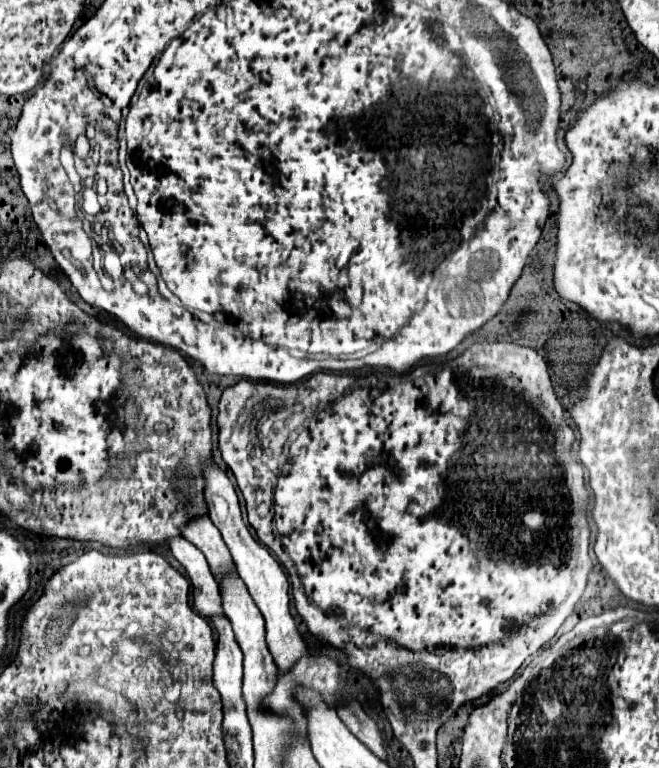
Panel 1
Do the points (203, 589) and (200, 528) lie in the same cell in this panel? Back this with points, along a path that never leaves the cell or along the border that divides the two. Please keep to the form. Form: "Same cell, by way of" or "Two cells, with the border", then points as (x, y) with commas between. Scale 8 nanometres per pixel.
Two cells, with the border (183, 537), (202, 551), (214, 578), (219, 581)

